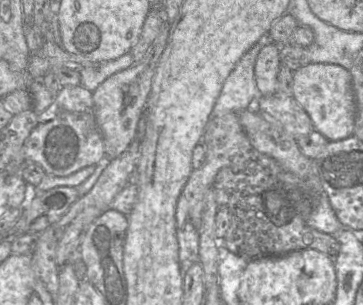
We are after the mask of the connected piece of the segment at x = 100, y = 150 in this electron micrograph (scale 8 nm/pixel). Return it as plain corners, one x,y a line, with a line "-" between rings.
82,85
64,86
52,104
39,113
37,126
26,140
24,152
26,160
40,164
46,174
56,176
68,176
86,166
96,165
106,152
104,139
95,117
93,92

